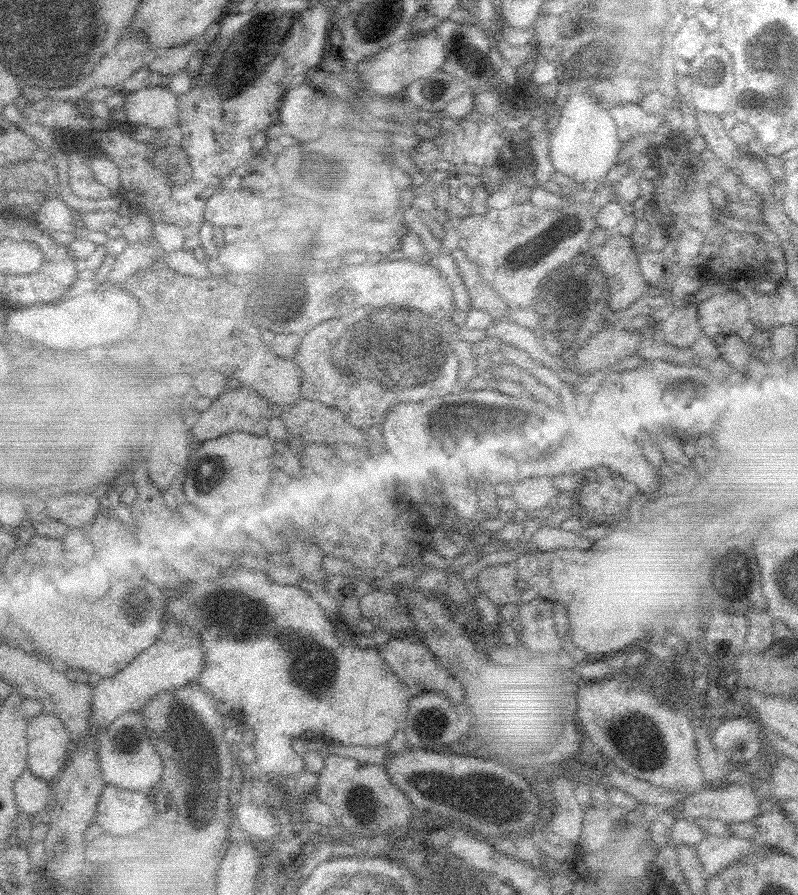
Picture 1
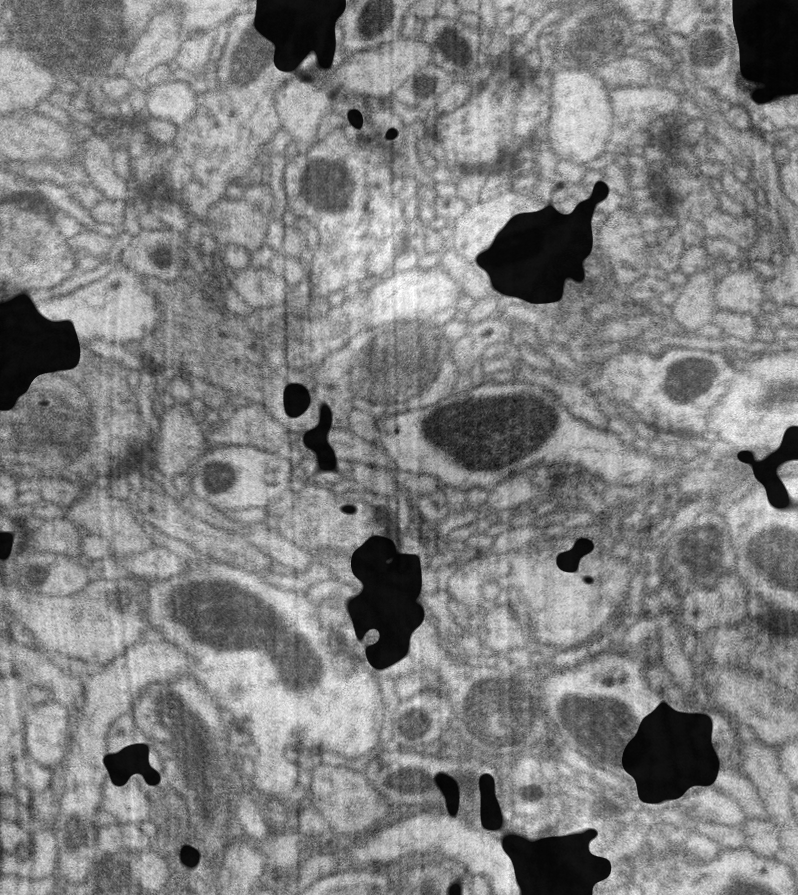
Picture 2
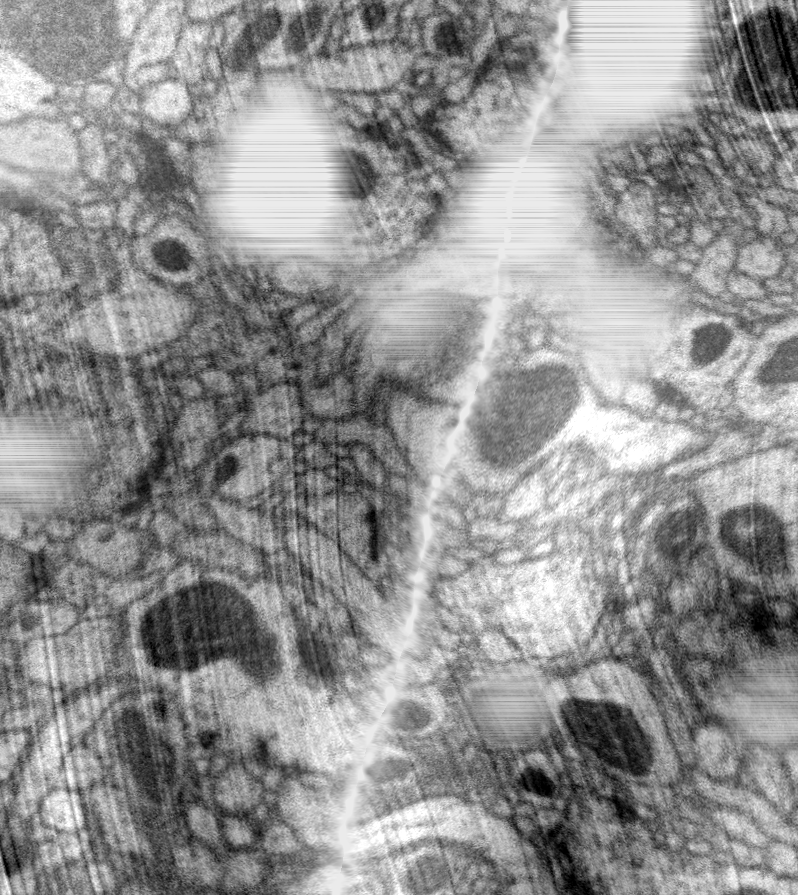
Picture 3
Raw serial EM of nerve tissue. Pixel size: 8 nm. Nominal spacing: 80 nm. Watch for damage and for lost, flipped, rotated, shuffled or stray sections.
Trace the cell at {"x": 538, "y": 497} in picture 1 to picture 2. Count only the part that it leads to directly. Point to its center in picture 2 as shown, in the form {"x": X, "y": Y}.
{"x": 516, "y": 491}

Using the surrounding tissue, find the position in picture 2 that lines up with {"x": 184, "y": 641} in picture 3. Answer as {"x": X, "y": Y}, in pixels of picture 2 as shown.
{"x": 205, "y": 621}

